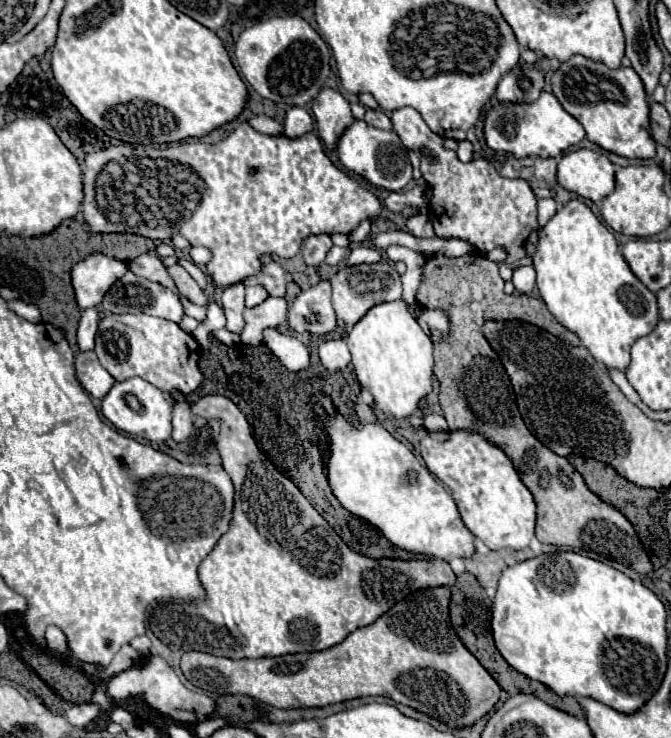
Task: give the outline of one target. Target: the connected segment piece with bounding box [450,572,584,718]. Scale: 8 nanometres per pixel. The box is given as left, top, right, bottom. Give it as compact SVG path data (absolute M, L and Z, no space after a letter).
M464 572L456 578L456 586L452 588L452 600L450 600L450 622L452 622L452 628L456 630L456 634L460 636L460 640L464 642L464 646L478 658L478 662L492 674L492 678L508 692L508 694L516 694L516 692L524 692L524 694L534 694L538 696L540 700L544 700L546 704L558 708L558 710L564 710L572 716L578 716L578 718L584 718L584 710L580 708L580 704L576 702L576 698L572 696L558 696L556 692L552 692L548 686L536 682L536 680L530 680L526 678L524 674L520 674L518 670L514 670L502 656L500 652L496 650L494 646L494 640L492 640L492 632L490 632L490 606L492 602L488 600L484 588L478 584L478 580Z

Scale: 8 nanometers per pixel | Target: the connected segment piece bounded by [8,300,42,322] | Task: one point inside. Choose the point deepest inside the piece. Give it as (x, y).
(27, 311)

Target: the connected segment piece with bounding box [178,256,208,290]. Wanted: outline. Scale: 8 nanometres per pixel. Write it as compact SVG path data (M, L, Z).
M182 256L178 264L180 264L180 266L184 266L184 268L188 270L188 274L198 282L198 286L200 286L202 290L206 290L206 288L208 288L208 276L206 276L206 274L204 274L204 272L202 272L202 270L200 270L200 268L198 268L198 266L188 258L188 256Z

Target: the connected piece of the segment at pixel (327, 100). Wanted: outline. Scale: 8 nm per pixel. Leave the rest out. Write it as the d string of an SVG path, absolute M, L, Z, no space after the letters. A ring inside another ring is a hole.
M322 88L312 102L312 112L318 124L318 134L328 148L336 148L338 136L352 124L350 102L334 88Z

